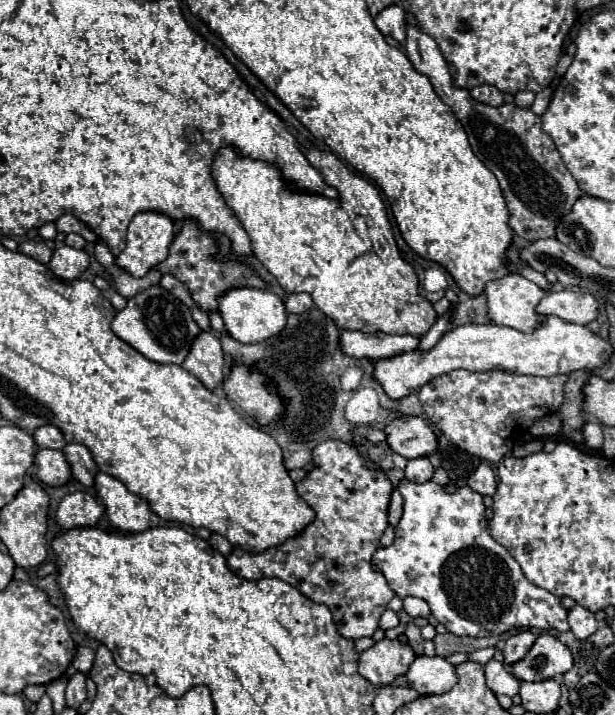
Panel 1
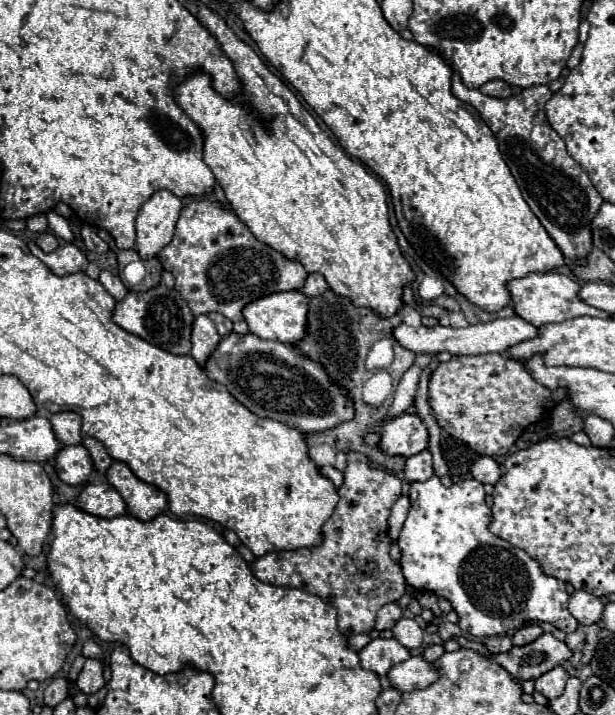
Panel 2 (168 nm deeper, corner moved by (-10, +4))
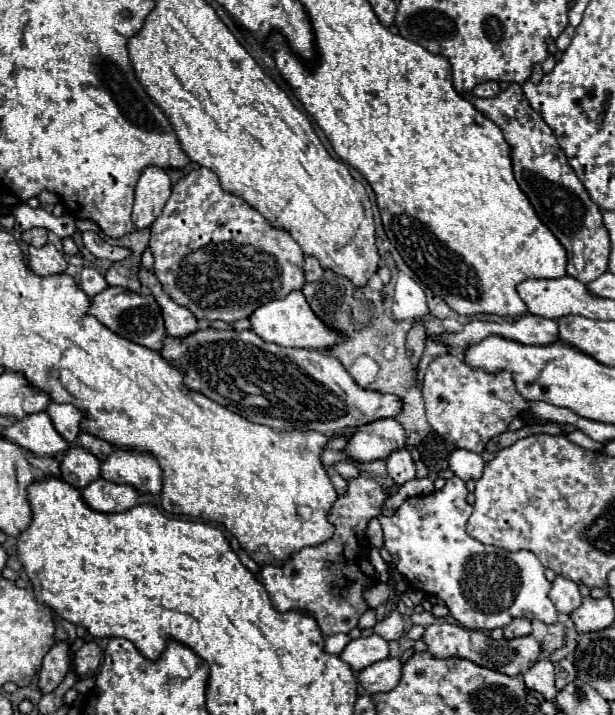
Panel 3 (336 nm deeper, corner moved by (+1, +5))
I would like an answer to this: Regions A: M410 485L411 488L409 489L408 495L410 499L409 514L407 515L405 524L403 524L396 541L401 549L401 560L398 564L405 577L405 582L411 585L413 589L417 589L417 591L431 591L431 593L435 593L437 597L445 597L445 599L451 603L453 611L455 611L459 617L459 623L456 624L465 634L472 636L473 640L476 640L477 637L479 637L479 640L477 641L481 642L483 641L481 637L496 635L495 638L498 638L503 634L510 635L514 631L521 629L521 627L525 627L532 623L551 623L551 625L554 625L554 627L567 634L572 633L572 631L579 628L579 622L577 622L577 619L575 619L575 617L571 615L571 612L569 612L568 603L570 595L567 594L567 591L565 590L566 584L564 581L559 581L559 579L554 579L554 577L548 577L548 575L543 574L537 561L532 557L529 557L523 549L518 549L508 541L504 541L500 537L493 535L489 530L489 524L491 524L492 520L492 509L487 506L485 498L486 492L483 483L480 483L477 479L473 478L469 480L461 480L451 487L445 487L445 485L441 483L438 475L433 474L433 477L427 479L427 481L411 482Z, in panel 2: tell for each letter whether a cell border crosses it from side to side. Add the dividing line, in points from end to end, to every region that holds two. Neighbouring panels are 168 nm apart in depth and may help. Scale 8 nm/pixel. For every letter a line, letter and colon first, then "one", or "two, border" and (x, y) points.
A: one

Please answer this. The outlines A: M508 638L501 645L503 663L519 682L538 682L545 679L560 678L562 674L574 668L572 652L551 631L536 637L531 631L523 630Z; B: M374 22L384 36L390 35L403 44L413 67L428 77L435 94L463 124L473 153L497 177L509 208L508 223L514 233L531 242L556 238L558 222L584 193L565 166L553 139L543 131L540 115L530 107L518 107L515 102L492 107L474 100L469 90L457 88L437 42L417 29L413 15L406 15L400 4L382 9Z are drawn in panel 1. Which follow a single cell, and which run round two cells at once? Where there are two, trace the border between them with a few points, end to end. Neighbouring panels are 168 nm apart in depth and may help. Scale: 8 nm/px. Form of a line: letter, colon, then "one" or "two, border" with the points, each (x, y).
A: two, border (536, 637), (524, 655), (509, 667)
B: two, border (407, 15), (405, 17), (405, 40), (403, 45)

